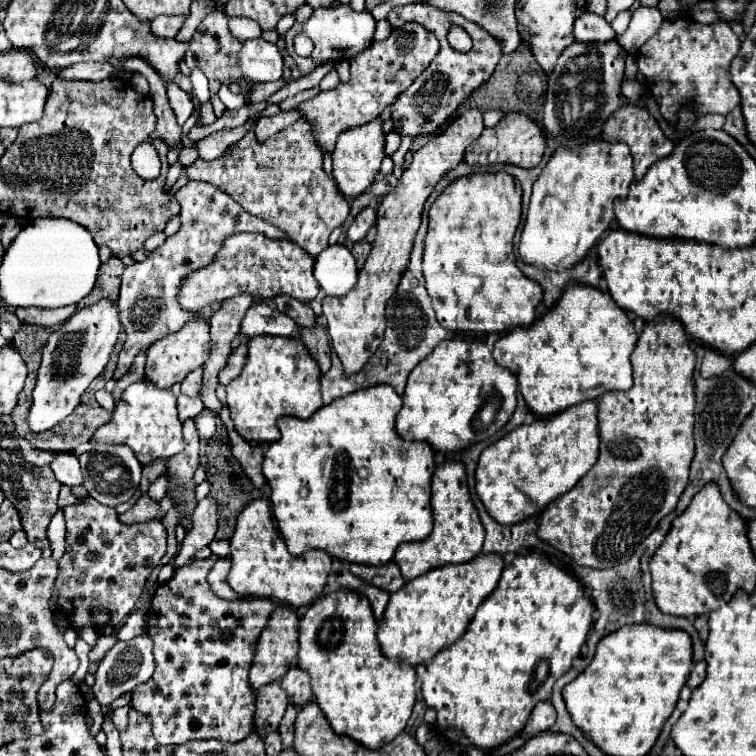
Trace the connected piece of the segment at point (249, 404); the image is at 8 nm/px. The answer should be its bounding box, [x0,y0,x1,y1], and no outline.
[226,336,322,444]

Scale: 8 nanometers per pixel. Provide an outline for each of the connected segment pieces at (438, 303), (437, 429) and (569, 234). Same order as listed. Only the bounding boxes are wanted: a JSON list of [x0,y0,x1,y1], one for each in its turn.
[[422,172,542,334],[396,340,518,454],[518,140,632,272]]

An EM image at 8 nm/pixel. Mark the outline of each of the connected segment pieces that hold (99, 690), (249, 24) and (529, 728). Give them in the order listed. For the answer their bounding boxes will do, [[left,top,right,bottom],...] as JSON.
[[92,634,154,708],[228,16,262,42],[522,702,556,738]]

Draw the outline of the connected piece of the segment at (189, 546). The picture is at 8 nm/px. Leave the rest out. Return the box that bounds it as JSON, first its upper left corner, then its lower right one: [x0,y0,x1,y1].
[174,496,218,568]

